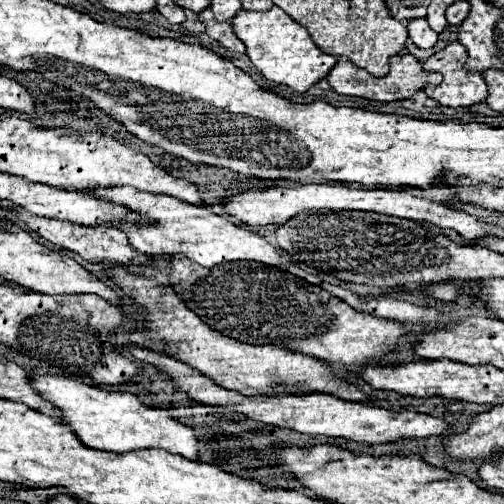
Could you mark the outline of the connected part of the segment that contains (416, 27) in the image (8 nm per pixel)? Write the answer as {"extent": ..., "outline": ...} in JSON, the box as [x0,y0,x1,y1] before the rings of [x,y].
{"extent":[408,19,438,49],"outline":[[[424,19],[408,21],[408,37],[420,49],[430,49],[438,41],[438,33],[432,31]]]}

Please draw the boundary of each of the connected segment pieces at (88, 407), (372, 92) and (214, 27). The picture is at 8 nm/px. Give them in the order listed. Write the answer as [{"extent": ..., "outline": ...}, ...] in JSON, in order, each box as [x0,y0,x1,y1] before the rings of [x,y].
[{"extent":[30,375,198,459],"outline":[[[30,375],[34,391],[50,401],[62,411],[60,423],[68,425],[72,433],[90,449],[128,453],[136,449],[160,447],[168,453],[178,453],[186,459],[198,457],[198,441],[192,435],[192,429],[172,419],[166,409],[150,409],[140,403],[132,393],[104,391],[100,387],[88,387],[82,381],[66,379],[60,375]]]},{"extent":[326,53,442,101],"outline":[[[406,53],[406,55],[394,55],[392,57],[392,67],[390,67],[390,73],[386,77],[370,77],[368,71],[356,67],[354,63],[350,63],[350,59],[340,57],[338,63],[334,65],[334,69],[328,73],[326,81],[340,95],[356,95],[356,97],[374,99],[374,101],[400,101],[400,99],[412,99],[414,93],[424,89],[426,85],[442,83],[442,75],[440,73],[426,73],[422,69],[420,61],[414,55]]]},{"extent":[206,19,244,53],"outline":[[[214,19],[206,21],[206,33],[216,40],[220,45],[224,45],[230,51],[244,53],[244,43],[238,39],[230,21],[216,22]]]}]

